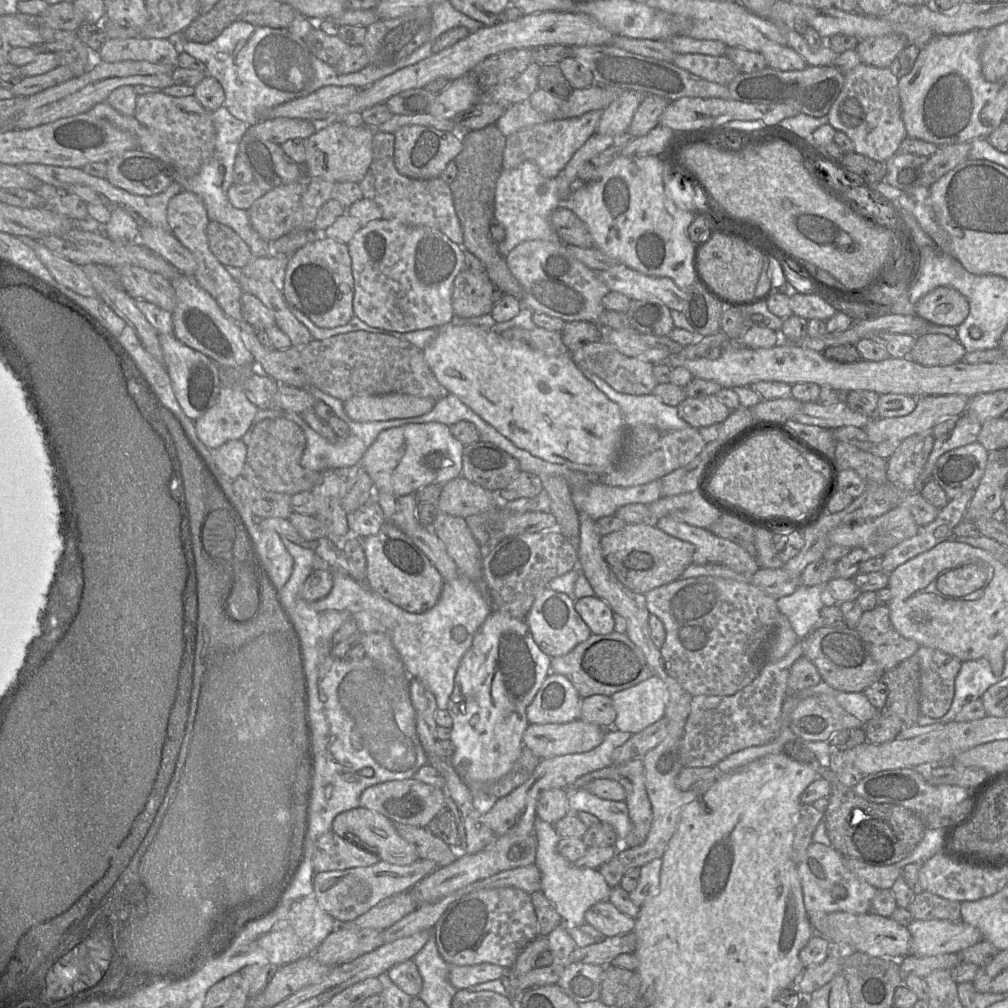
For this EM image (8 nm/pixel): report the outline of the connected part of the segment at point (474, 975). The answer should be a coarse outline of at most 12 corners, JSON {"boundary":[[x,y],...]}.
{"boundary":[[481,963],[449,966],[457,989],[500,979],[506,968]]}

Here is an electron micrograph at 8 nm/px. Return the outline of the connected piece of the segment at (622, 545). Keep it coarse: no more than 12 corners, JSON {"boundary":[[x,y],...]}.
{"boundary":[[654,523],[601,537],[619,581],[646,594],[679,579],[695,546]]}

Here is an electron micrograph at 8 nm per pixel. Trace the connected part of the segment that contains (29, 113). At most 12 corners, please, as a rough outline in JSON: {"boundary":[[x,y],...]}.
{"boundary":[[95,61],[27,97],[15,130],[89,112],[122,86],[174,85],[170,65]]}

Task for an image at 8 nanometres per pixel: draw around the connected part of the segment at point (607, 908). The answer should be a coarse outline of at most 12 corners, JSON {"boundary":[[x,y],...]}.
{"boundary":[[609,900],[584,920],[606,938],[632,932],[635,919]]}

